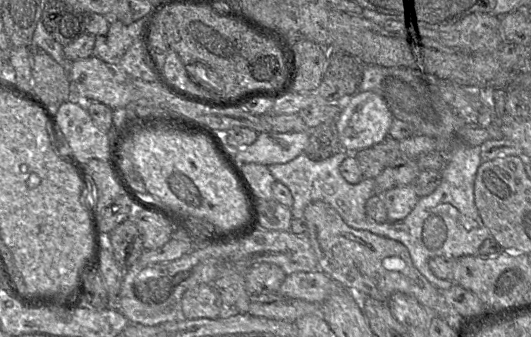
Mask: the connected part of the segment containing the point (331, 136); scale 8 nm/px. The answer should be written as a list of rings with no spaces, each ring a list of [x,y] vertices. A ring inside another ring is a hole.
[[[335,120],[309,130],[309,144],[304,154],[313,161],[325,160],[343,151]]]

